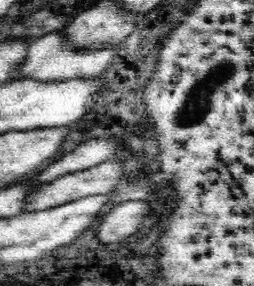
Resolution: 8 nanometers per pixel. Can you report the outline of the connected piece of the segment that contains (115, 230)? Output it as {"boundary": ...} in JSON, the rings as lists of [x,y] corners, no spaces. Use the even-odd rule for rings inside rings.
{"boundary":[[[139,200],[121,202],[101,215],[95,236],[105,244],[119,242],[121,238],[135,234],[141,228],[143,218],[149,216],[151,212],[153,208],[147,202],[139,202]]]}

